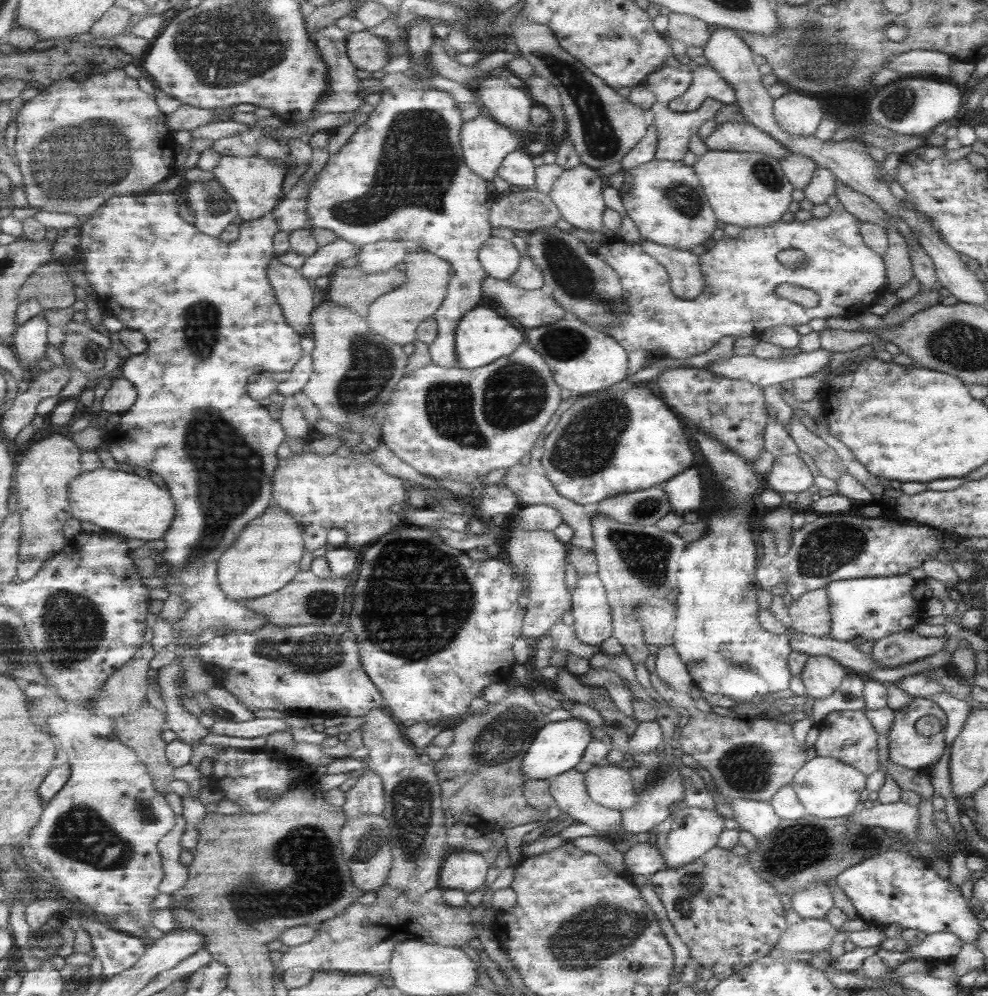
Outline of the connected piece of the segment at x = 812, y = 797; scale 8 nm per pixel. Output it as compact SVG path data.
M816 756L804 763L792 779L797 800L808 815L818 818L840 818L855 814L860 793L865 789L867 776L857 768L829 756Z

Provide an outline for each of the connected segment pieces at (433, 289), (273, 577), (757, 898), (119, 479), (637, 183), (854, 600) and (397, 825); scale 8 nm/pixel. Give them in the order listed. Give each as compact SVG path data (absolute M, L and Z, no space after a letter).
M428 251L410 253L405 258L405 264L407 265L405 273L408 275L406 284L380 297L372 305L367 317L376 334L389 338L400 346L408 346L419 338L418 331L421 325L435 317L438 309L442 308L446 297L449 296L453 279L452 264L445 258Z
M275 503L266 511L266 515L254 520L245 532L234 548L225 552L219 563L218 580L221 588L228 598L234 598L238 602L269 596L278 593L284 586L289 586L301 572L302 558L304 552L307 552L304 546L305 526L298 523L298 519L294 519L294 515L290 515L285 507Z
M718 845L703 854L696 862L682 868L664 868L649 877L650 884L666 908L678 936L689 948L689 958L700 963L702 969L712 972L714 978L724 980L746 968L752 961L769 955L773 944L787 929L784 919L786 903L777 890L750 866L747 855L738 856L732 850Z
M101 467L85 471L72 484L74 520L90 522L114 534L146 542L163 540L178 516L173 494L136 473Z
M654 159L636 166L624 172L624 184L618 192L625 212L638 226L641 236L650 242L690 251L696 244L704 244L717 228L715 212L693 168L683 161Z
M891 575L884 578L852 578L847 580L836 580L830 582L826 587L829 611L831 614L831 631L829 635L832 639L844 641L851 645L856 645L894 634L895 632L918 630L922 622L923 602L916 601L912 596L912 590L919 581L919 575Z
M376 709L372 713L368 713L361 729L366 748L369 751L369 765L380 773L385 782L388 805L385 808L384 816L392 826L395 856L388 884L393 888L401 888L403 893L417 901L433 888L440 886L441 874L451 851L446 846L446 840L448 840L447 812L444 808L443 790L440 783L442 780L431 762L422 764L422 760L420 760L422 751L413 746L413 743L405 735L405 727L399 724L389 710Z

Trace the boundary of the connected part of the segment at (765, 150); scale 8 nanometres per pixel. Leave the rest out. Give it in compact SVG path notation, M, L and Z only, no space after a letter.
M736 121L717 125L704 142L710 151L758 152L777 159L791 153L762 130Z

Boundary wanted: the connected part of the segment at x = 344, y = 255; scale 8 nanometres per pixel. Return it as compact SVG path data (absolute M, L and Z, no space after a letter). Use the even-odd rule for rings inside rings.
M339 238L328 246L320 247L319 252L313 254L301 268L304 276L307 276L313 284L322 276L332 277L338 264L357 256L360 246L356 246L347 240Z

